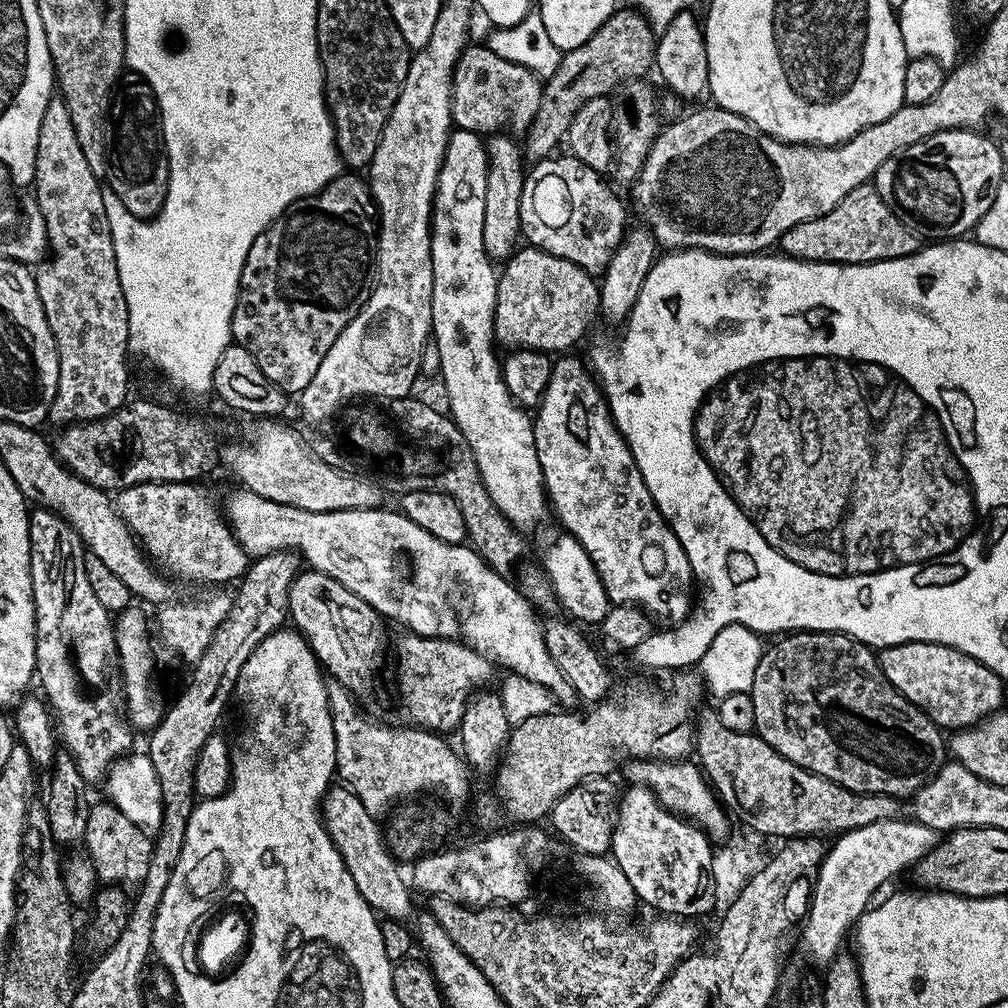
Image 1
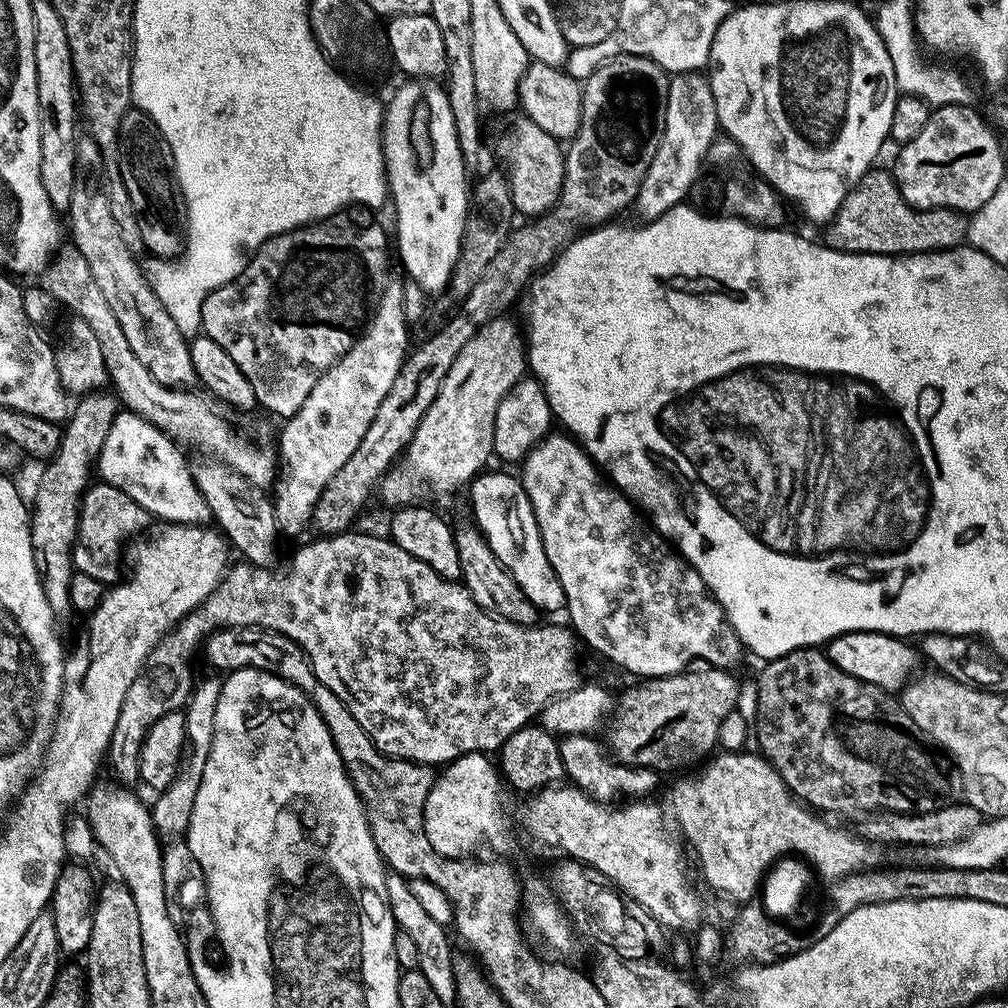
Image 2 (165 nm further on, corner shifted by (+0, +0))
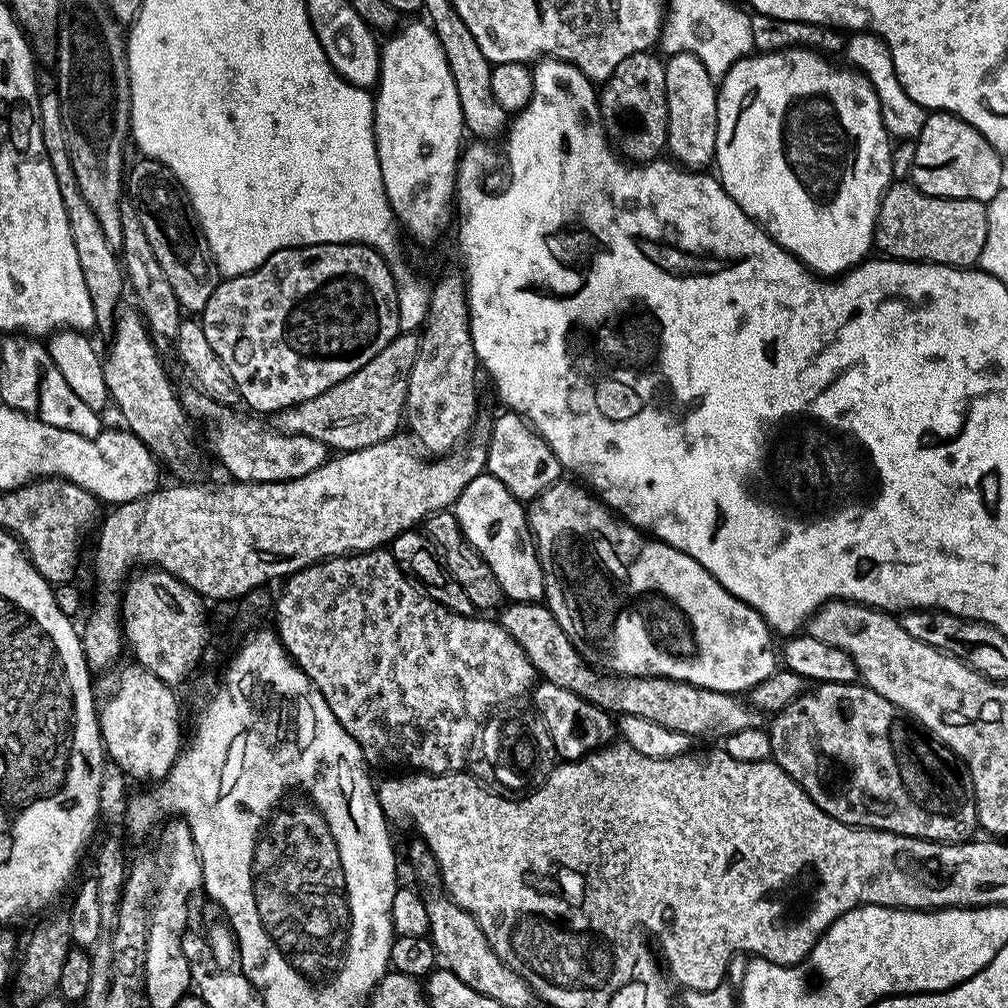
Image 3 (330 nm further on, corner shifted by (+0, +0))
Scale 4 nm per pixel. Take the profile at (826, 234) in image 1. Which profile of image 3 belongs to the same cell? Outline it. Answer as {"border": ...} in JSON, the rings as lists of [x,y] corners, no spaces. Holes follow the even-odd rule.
{"border":[[[893,182],[880,200],[874,244],[894,260],[971,268],[979,265],[982,246],[986,246],[986,203],[931,196],[911,182]]]}

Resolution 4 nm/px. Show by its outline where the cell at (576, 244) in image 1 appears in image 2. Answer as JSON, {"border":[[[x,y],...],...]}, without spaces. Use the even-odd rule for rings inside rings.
{"border":[[[523,114],[507,117],[504,132],[496,140],[494,156],[508,163],[506,175],[512,190],[512,207],[524,218],[532,218],[545,210],[551,209],[560,199],[564,187],[564,162],[561,141],[555,140],[542,126],[534,126],[530,118]],[[509,119],[509,120],[508,120]],[[544,208],[544,209],[543,209]],[[536,212],[536,213],[535,213]]]}

